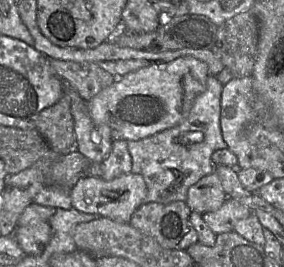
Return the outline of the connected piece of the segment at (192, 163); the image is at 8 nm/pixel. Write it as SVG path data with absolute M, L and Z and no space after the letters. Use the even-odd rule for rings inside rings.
M209 75L206 89L195 98L189 114L179 124L140 140L127 141L132 158L131 172L141 174L147 187L143 204L186 202L189 188L202 177L215 172L211 156L215 151L227 148L220 127L223 86L216 76ZM165 169L171 170L175 179L181 176L181 182L175 185L174 180L169 186L164 185L164 174L161 172Z

